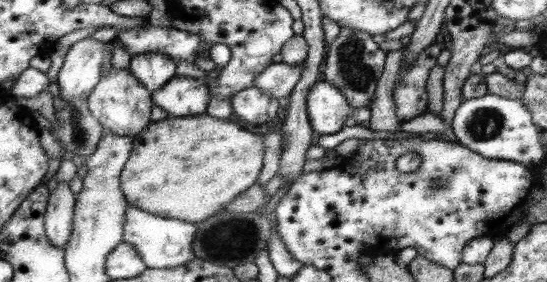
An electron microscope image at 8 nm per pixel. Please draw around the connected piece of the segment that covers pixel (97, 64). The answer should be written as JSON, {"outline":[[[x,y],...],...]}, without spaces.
{"outline":[[[89,36],[77,41],[64,57],[57,80],[65,100],[90,94],[101,79],[106,58],[105,42]]]}

